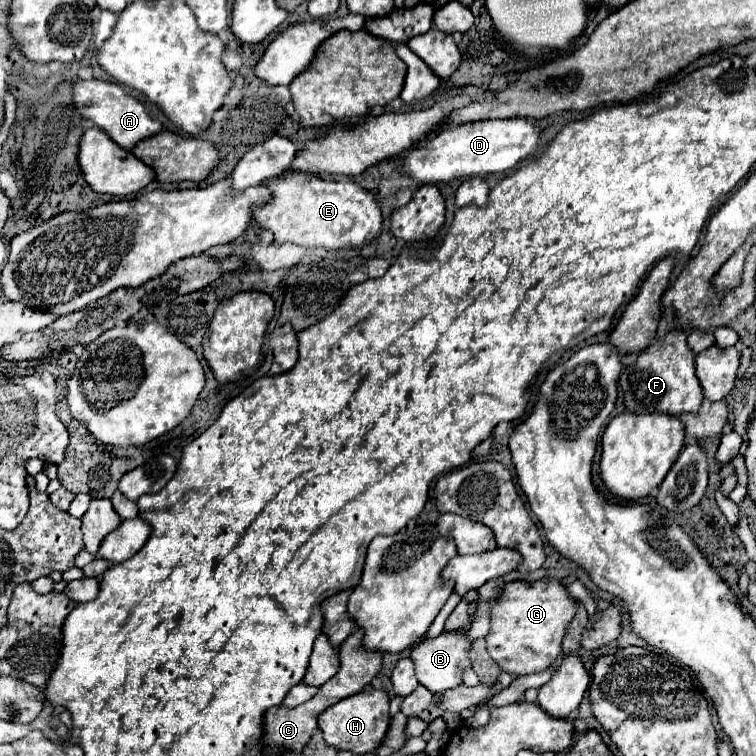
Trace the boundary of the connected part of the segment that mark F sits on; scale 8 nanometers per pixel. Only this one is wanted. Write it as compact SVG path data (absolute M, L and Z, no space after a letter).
M671 331L663 341L649 345L649 349L643 351L633 365L623 369L619 383L623 389L623 403L631 413L667 413L679 417L683 413L697 413L703 401L701 385L695 379L695 355L687 347L687 335L683 331Z

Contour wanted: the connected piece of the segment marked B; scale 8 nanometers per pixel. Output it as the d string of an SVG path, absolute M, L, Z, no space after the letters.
M443 631L439 637L435 639L425 639L419 645L413 647L411 651L411 659L415 661L415 671L417 671L417 679L423 687L427 687L433 693L443 693L447 689L455 689L459 687L463 681L463 671L467 667L471 667L471 659L469 659L469 651L471 651L473 641L469 641L467 633L459 633L459 631Z

